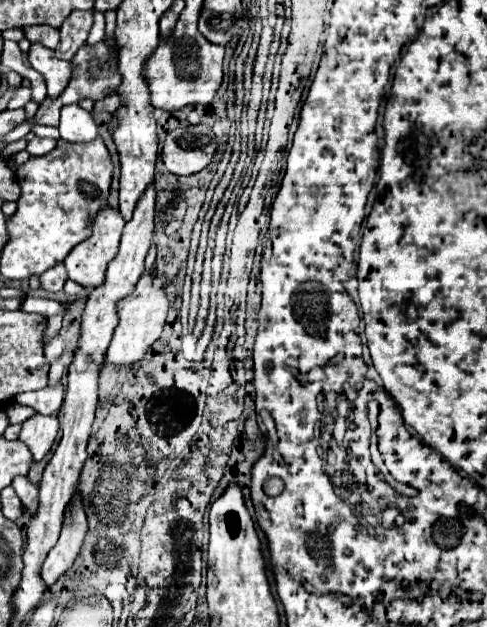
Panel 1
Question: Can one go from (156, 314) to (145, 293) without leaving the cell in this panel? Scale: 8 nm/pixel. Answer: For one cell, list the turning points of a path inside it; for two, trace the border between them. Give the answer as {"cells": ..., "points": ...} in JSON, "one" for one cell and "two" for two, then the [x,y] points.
{"cells":"one","points":[[147,305]]}

